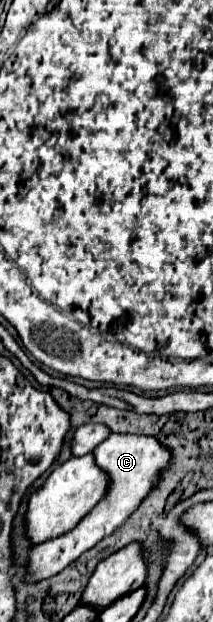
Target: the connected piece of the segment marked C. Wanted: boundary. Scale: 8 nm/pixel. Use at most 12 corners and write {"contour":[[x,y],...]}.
{"contour":[[110,434],[104,498],[28,552],[26,584],[62,572],[138,508],[166,468],[156,438]]}

